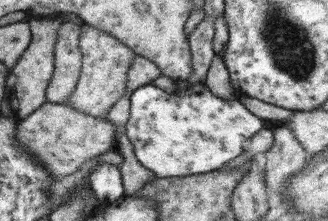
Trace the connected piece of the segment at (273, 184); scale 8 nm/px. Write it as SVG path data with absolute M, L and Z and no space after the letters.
M283 123L271 130L272 146L264 153L266 192L271 202L284 198L285 182L291 174L296 174L306 163L306 154L292 131Z

